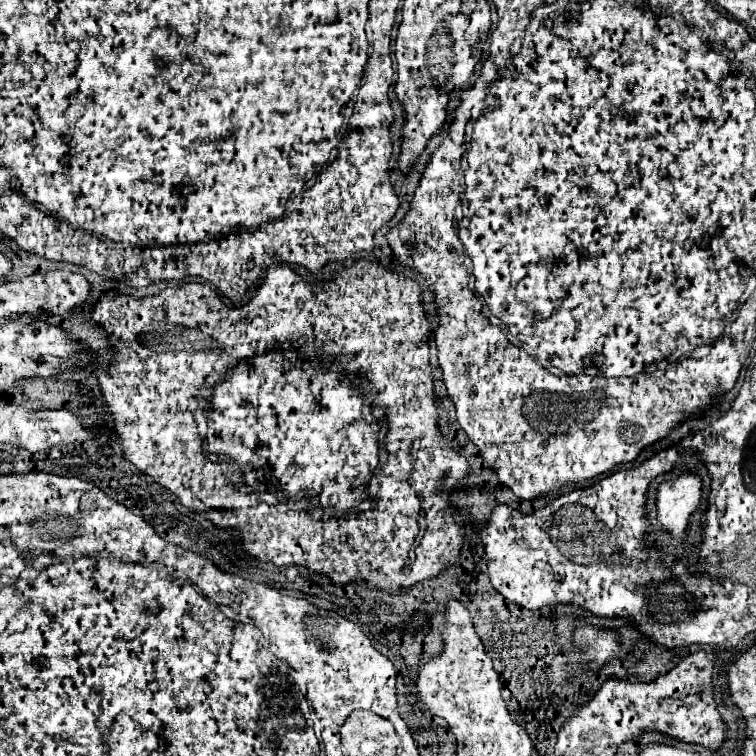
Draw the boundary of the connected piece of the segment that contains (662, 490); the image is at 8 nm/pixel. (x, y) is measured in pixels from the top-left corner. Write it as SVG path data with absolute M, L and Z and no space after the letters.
M683 474L675 482L665 482L657 490L659 522L673 534L685 536L689 514L701 502L701 480L693 474Z

